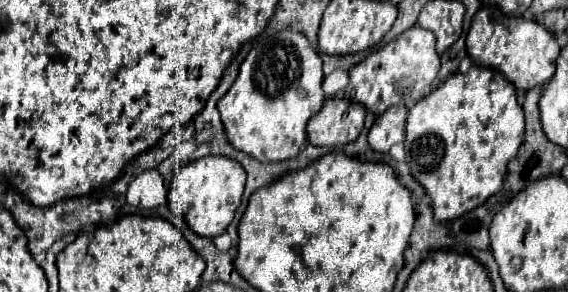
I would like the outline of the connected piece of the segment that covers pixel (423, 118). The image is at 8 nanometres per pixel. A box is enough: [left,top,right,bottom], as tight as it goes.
[405,66,523,222]

